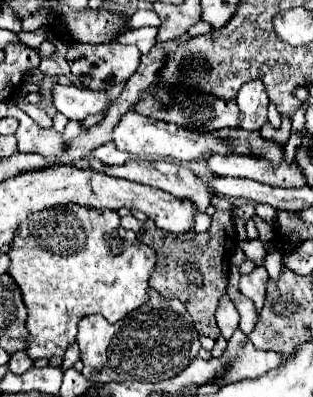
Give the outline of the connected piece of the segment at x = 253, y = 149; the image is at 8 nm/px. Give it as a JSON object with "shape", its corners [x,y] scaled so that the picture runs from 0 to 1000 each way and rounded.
{"shape":[[[409,282],[390,292],[377,317],[364,322],[364,363],[377,378],[409,383],[428,398],[556,398],[575,408],[613,408],[639,403],[652,388],[805,388],[818,398],[856,403],[869,418],[888,418],[901,408],[895,368],[856,348],[837,348],[831,332],[786,332],[773,322],[709,322],[677,338],[645,338],[562,312],[492,302],[441,282]]]}

